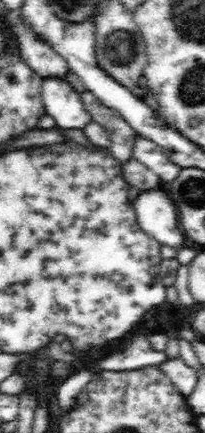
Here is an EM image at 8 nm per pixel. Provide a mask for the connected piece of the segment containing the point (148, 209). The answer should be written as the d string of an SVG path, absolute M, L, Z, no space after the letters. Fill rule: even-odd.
M161 187L141 191L132 202L139 228L160 245L180 248L189 244L178 225L178 212Z

